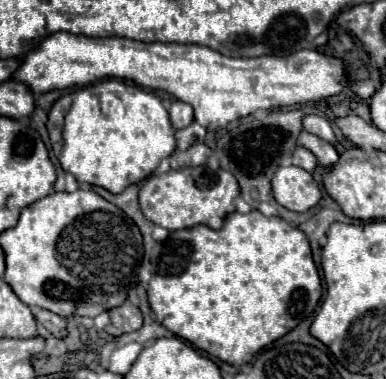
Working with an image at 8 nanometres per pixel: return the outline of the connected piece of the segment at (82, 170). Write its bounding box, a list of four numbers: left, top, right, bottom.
[46,78,176,194]

